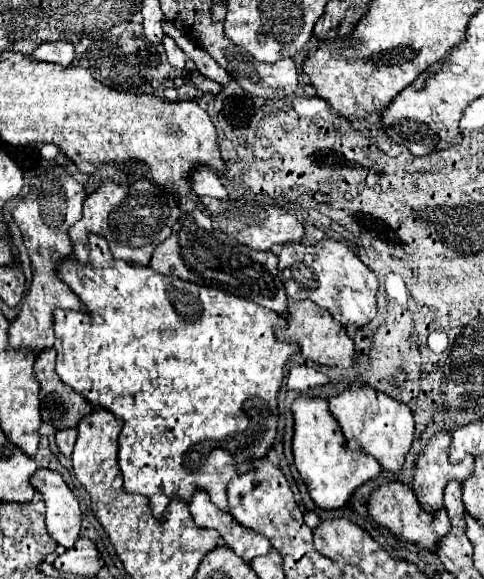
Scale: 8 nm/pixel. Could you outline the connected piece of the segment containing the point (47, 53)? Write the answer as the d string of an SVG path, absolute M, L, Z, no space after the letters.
M64 41L64 43L42 43L32 53L32 57L38 61L50 61L50 63L58 63L58 65L68 67L74 61L74 47L68 41Z

